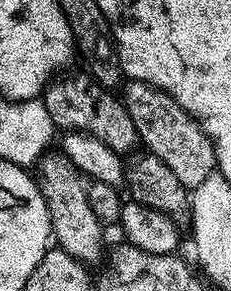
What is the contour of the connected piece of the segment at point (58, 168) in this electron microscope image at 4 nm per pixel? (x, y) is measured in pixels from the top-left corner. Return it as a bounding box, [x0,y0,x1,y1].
[41,150,105,262]

